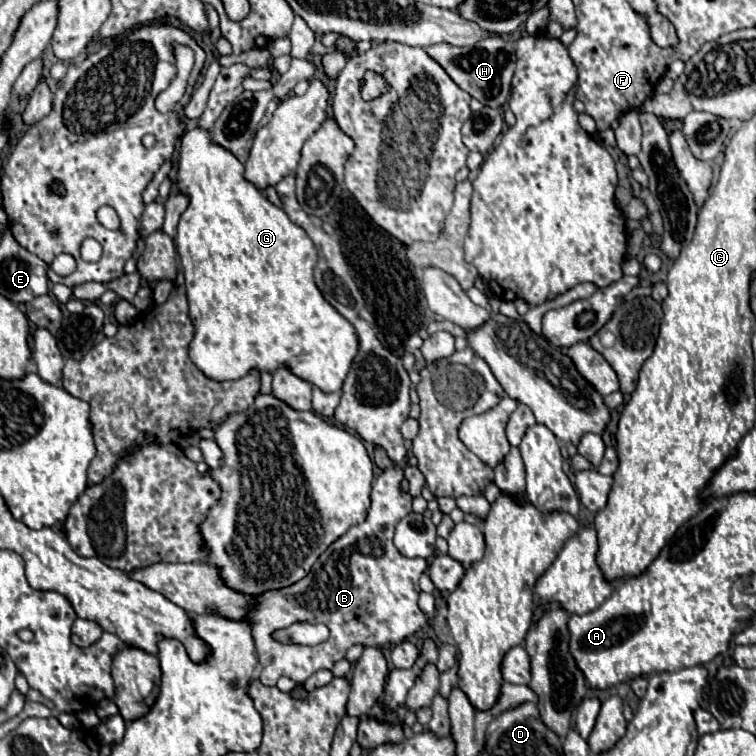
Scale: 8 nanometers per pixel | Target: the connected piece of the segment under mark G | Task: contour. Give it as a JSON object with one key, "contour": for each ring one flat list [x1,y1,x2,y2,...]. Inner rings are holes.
{"contour":[[194,128,188,130,182,136,182,148,180,148,180,164,178,164,178,190,190,196,190,206,186,208,186,212,180,216,178,222,178,236,176,236,176,250,184,268,184,276,186,276,186,294,188,294,188,312,190,312,190,320,194,324,194,338,190,342,190,360,196,364,198,370,202,370,210,380,216,382,224,382,224,380,238,380,242,376,246,376,250,370,258,370,258,372,274,372,280,366,286,366,294,376,310,382,312,386,318,386,322,392,338,392,344,384,344,378,348,374,348,368,358,352,358,336,354,326,342,318,320,294,316,282,314,282,314,266,318,260,318,252,316,246,312,244,312,240,306,236,306,232,292,224,290,218,286,216,286,212,278,206,274,206,254,184,250,184,244,178,244,166,236,160,236,156,232,152,228,152,226,148,214,144,210,140,210,134,202,128]]}

